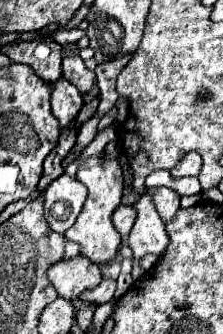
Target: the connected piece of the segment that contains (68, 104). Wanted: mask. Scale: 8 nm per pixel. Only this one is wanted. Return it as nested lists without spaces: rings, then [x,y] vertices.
[[[65,77],[57,79],[51,93],[51,107],[53,107],[53,115],[61,123],[61,129],[69,127],[75,121],[81,105],[83,105],[83,97],[79,95],[77,87],[73,87]]]

